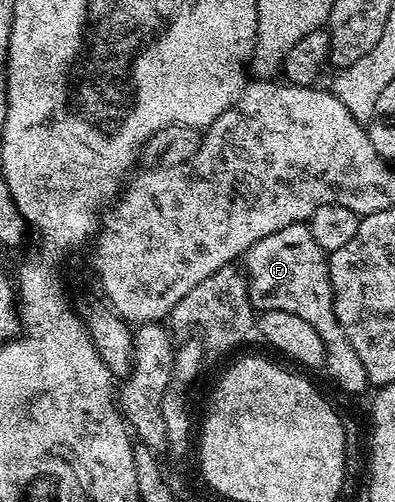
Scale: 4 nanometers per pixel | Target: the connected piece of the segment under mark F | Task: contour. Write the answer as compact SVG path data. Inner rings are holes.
M302 223L285 226L285 230L277 230L261 238L261 242L254 244L242 257L241 264L253 293L254 307L259 312L285 310L305 318L305 322L309 322L309 326L313 326L321 338L325 369L331 375L332 382L341 391L359 396L369 388L369 381L365 366L361 366L361 358L357 358L357 350L349 346L349 338L345 338L345 330L341 330L337 322L327 257L328 253L313 242L310 227Z

